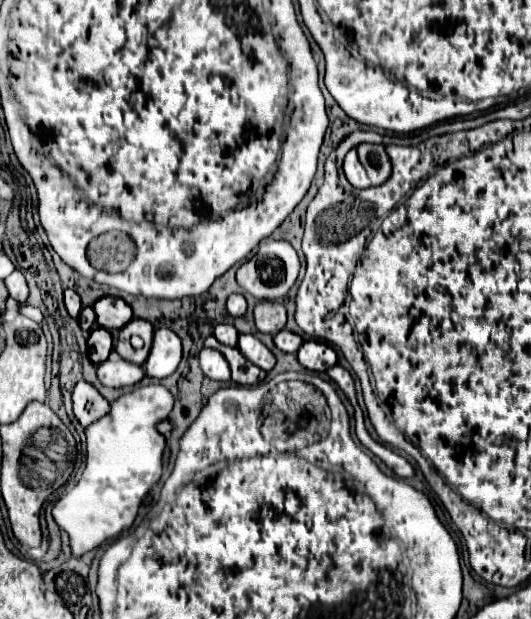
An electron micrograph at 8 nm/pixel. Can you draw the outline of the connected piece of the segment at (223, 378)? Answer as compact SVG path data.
M203 348L199 354L201 360L201 370L207 378L211 380L219 380L219 382L229 382L231 380L231 372L229 372L229 364L223 358L223 354L219 350L213 348Z

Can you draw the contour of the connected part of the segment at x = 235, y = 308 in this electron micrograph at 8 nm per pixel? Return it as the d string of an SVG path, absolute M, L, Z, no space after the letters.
M231 294L227 298L227 310L231 316L243 316L245 310L247 310L247 302L241 294Z

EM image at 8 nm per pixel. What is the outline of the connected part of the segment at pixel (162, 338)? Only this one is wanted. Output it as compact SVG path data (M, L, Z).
M159 328L153 334L151 354L143 362L143 370L149 378L167 378L171 376L181 362L181 340L169 328Z

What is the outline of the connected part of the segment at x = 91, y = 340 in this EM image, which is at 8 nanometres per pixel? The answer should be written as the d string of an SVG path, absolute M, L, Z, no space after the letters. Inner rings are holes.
M95 328L91 330L87 338L87 348L89 348L89 360L93 364L101 364L107 360L109 352L113 350L113 336L105 328Z

